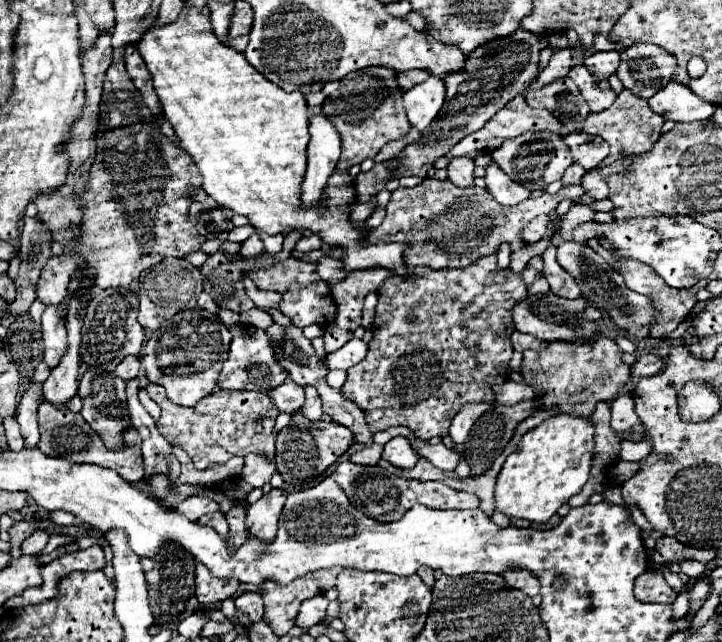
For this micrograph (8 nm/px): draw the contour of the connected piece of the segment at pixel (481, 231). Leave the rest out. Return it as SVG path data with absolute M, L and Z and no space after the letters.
M426 178L422 184L414 188L400 186L390 194L390 202L386 206L386 216L382 224L370 230L366 240L372 244L376 242L408 244L408 250L404 252L404 260L408 268L416 268L416 266L430 266L436 270L438 268L468 268L476 260L496 254L496 252L478 252L478 246L482 250L482 246L488 246L488 244L496 248L498 244L508 242L512 246L512 252L526 248L528 244L520 240L520 230L538 214L552 212L560 200L566 200L566 198L574 200L578 196L582 196L582 188L574 184L574 186L562 188L554 196L544 194L540 198L526 200L518 206L502 206L494 202L494 198L490 198L490 192L484 188L478 188L478 186L458 188L450 180Z

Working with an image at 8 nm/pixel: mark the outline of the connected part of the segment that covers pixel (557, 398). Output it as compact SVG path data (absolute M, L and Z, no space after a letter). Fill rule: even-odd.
M594 338L590 342L548 342L542 350L526 350L522 362L526 384L536 388L540 396L538 408L560 406L560 412L590 416L598 402L612 402L630 380L630 366L620 360L620 348L610 338ZM588 404L588 406L574 406Z

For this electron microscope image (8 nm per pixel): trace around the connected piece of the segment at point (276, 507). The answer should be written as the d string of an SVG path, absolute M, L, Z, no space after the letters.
M272 488L256 504L248 506L248 520L246 522L248 522L250 536L262 538L266 542L274 540L274 534L278 528L278 516L282 512L286 496L288 496L286 488Z

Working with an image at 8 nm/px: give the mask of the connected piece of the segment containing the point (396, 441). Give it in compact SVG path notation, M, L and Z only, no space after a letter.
M404 436L388 440L384 444L382 458L398 468L414 468L414 464L418 462L418 454L414 454L408 438L404 438Z

